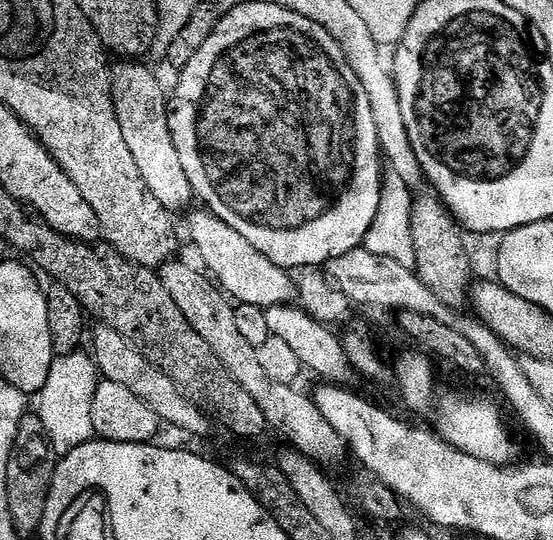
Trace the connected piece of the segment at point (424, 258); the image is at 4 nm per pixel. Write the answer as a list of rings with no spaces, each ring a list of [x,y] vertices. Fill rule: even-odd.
[[[419,194],[412,203],[410,225],[414,242],[414,270],[422,283],[443,304],[452,310],[462,311],[469,306],[473,282],[468,249],[451,212],[435,194],[427,194]]]

